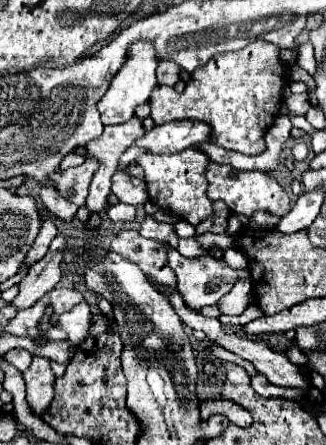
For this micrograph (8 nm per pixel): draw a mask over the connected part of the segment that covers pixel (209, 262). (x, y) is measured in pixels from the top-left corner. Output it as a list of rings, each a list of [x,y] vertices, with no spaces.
[[[169,249],[169,265],[177,273],[177,291],[185,299],[185,305],[193,311],[199,311],[205,305],[215,305],[225,293],[231,291],[233,283],[239,277],[249,275],[247,269],[245,271],[231,269],[223,259],[215,259],[211,255],[201,255],[201,257],[195,257],[195,259],[187,259],[177,249]]]

